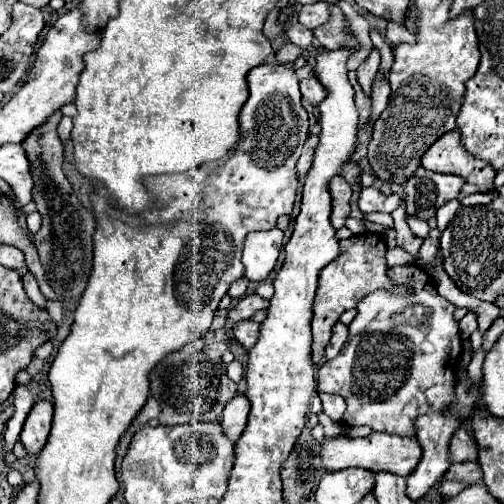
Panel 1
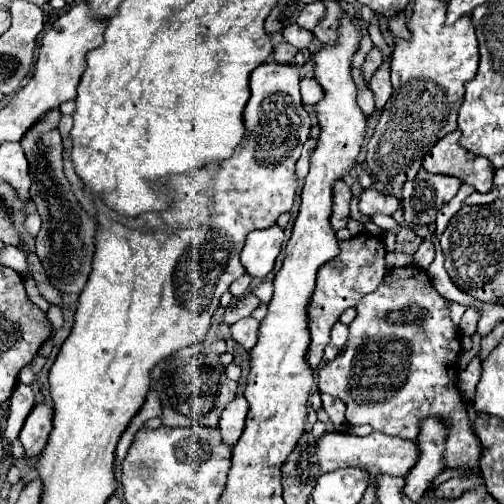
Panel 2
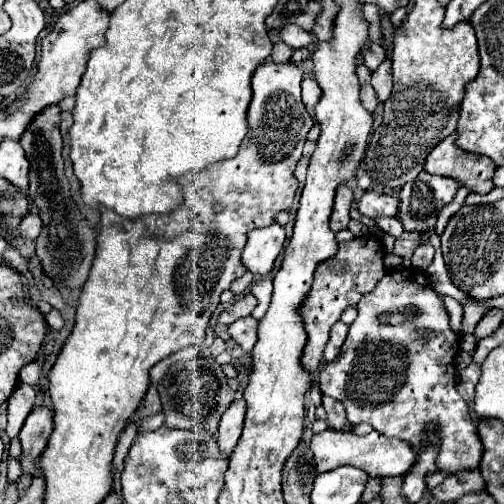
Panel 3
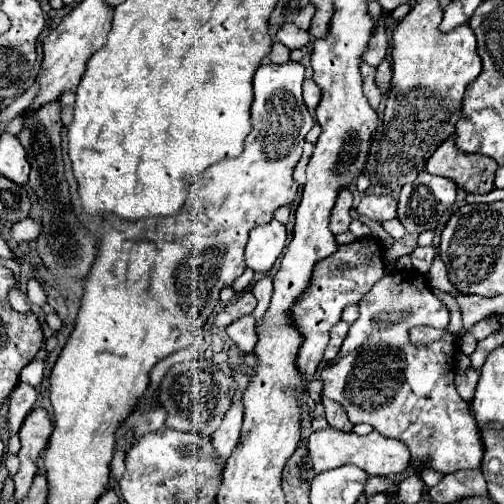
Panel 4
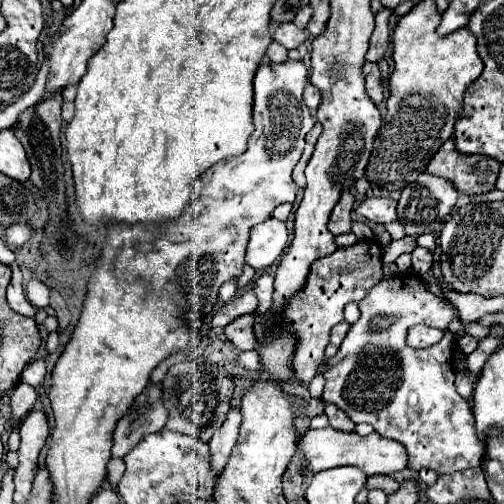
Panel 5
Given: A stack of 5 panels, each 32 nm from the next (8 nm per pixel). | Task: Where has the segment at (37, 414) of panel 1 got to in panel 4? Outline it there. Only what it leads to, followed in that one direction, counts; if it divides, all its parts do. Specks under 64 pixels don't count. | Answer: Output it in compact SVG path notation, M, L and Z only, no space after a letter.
M34 408L18 436L20 436L20 442L22 442L22 448L20 448L20 472L16 474L14 482L16 482L16 500L22 500L26 494L28 494L28 488L32 484L32 478L36 476L36 460L40 456L40 452L46 448L46 442L52 434L52 416L44 410L44 408Z

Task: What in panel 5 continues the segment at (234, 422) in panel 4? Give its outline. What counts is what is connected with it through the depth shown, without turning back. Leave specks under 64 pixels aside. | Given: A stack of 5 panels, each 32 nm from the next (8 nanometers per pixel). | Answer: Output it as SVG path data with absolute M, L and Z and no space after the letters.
M232 406L224 424L214 432L214 436L208 442L210 448L212 448L212 470L216 474L222 472L222 468L226 466L226 462L230 458L230 452L232 452L232 448L236 444L236 438L238 438L240 422L242 422L240 408Z

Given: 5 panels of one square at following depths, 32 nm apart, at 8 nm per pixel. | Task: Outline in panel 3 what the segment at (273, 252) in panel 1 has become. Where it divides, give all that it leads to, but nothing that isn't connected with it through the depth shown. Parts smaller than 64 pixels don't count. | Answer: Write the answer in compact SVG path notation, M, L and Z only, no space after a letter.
M280 224L268 228L256 228L248 234L246 248L242 252L242 264L256 276L266 276L274 268L274 260L282 252L286 234Z

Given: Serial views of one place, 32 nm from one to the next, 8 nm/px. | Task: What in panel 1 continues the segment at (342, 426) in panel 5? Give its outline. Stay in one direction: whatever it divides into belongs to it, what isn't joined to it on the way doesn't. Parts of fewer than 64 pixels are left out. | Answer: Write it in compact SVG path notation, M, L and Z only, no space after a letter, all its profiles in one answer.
M318 392L320 400L322 400L322 406L324 406L324 412L334 420L334 422L340 422L342 420L342 414L344 414L344 408L346 408L346 402L342 396L338 394L322 394Z

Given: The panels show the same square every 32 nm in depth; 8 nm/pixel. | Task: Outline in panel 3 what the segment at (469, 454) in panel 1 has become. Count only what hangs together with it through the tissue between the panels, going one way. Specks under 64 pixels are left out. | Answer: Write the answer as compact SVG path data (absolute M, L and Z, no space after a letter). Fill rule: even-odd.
M400 268L388 272L376 290L362 296L358 302L358 316L350 324L348 338L342 346L342 352L332 360L326 362L320 370L320 390L336 400L340 400L346 408L348 422L356 424L370 424L384 436L394 436L412 444L416 454L422 452L420 440L424 438L424 428L428 422L434 422L440 432L440 454L438 454L438 468L444 472L460 472L460 470L474 470L480 464L482 444L476 436L476 424L470 418L468 404L456 390L456 354L460 352L460 336L452 332L448 310L440 298L440 294L430 286L424 272L416 268ZM418 328L432 330L432 336L422 338L416 334Z

